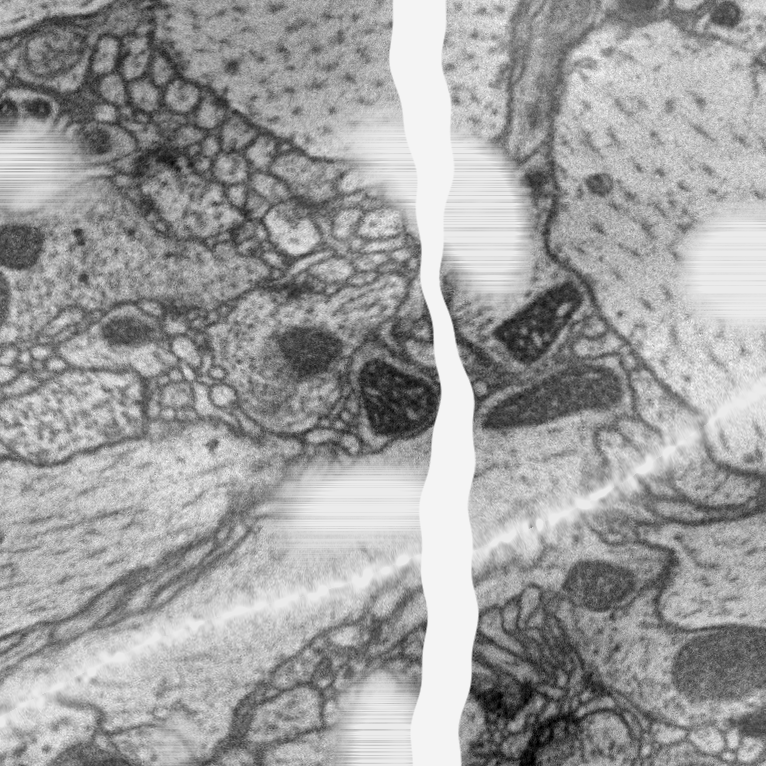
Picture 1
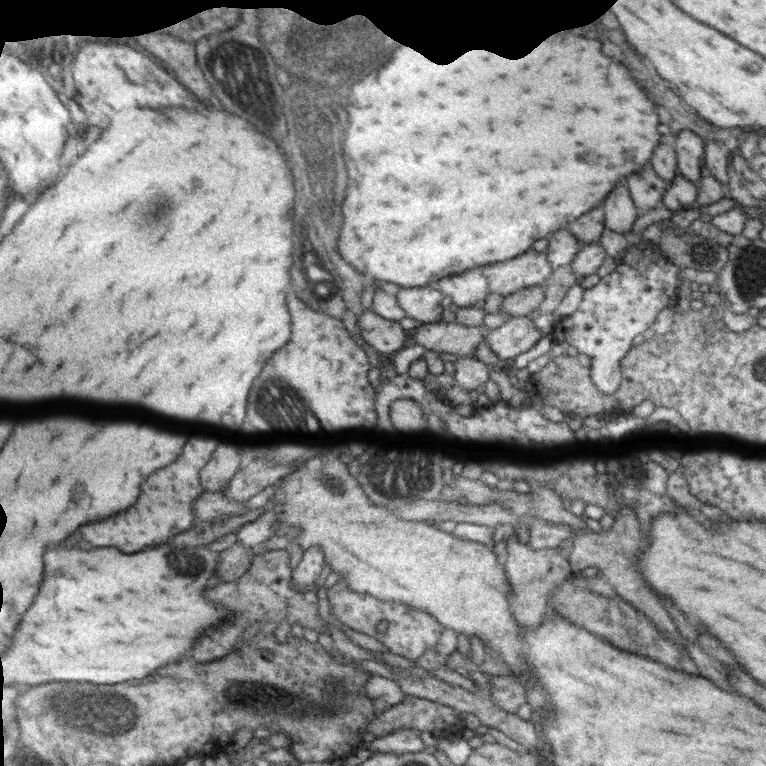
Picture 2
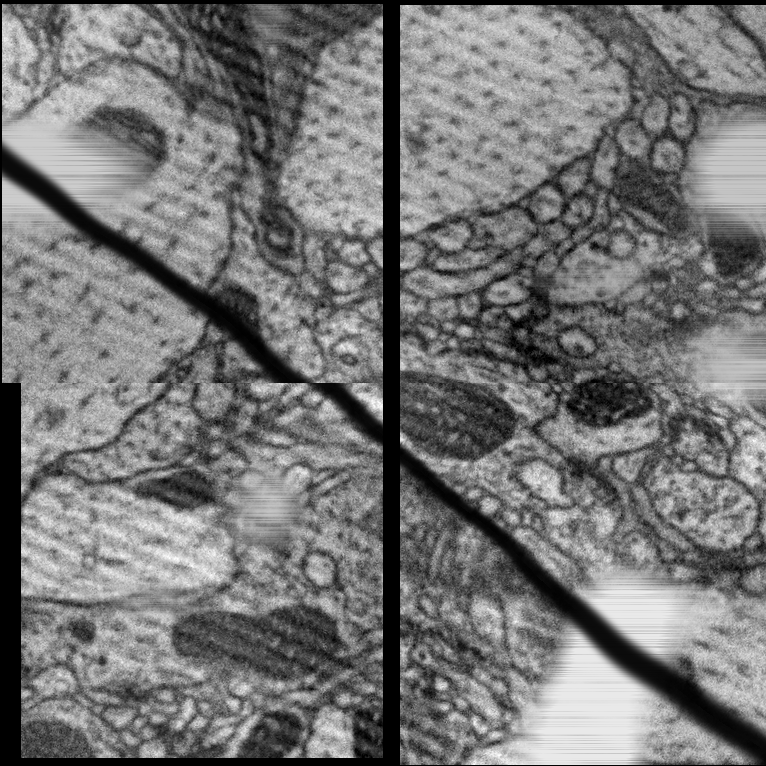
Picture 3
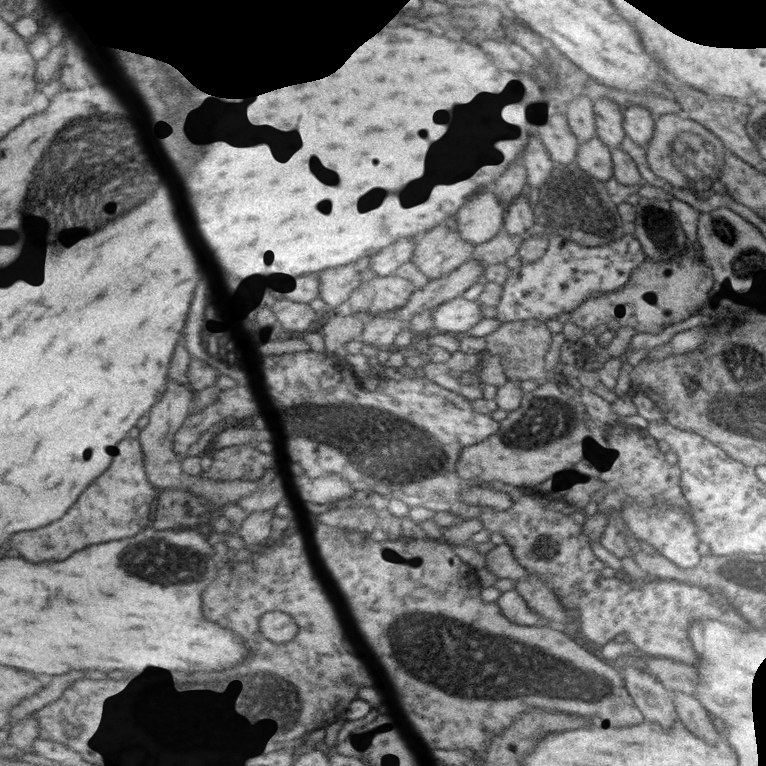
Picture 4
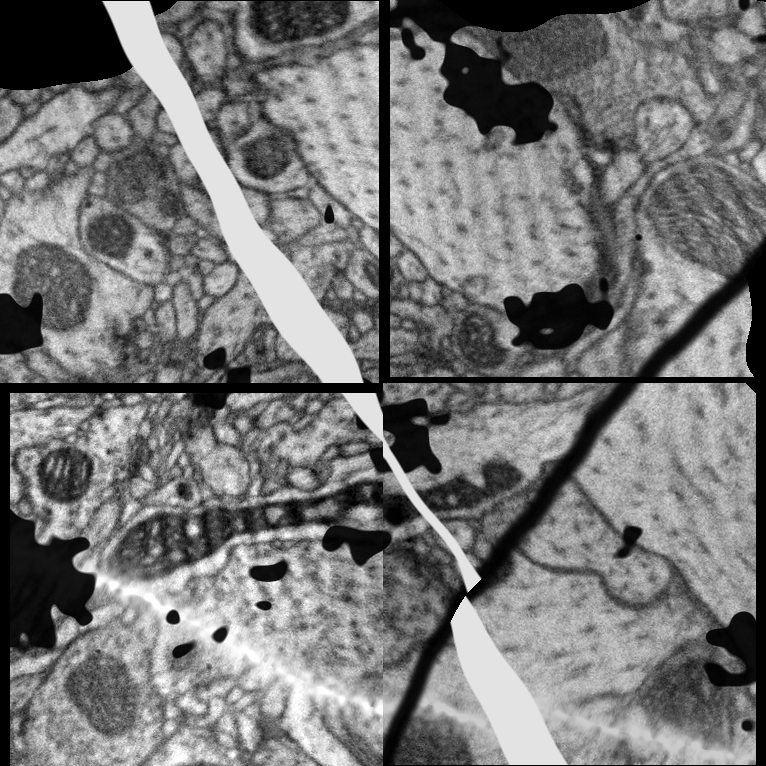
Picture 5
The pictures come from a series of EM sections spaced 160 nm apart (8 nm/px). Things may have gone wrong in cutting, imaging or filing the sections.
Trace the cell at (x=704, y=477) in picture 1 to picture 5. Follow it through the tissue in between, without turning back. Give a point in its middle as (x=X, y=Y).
(x=549, y=525)

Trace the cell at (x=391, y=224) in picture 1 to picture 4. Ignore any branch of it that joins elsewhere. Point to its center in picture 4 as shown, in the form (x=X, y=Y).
(x=438, y=291)

